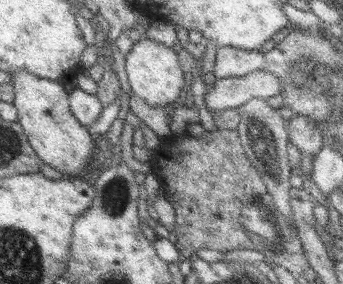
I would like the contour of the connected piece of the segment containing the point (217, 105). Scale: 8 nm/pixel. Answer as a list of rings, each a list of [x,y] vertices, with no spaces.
[[[254,71],[246,77],[218,79],[207,88],[204,96],[206,110],[215,114],[229,109],[238,109],[252,98],[268,99],[280,92],[280,81],[272,73]]]

